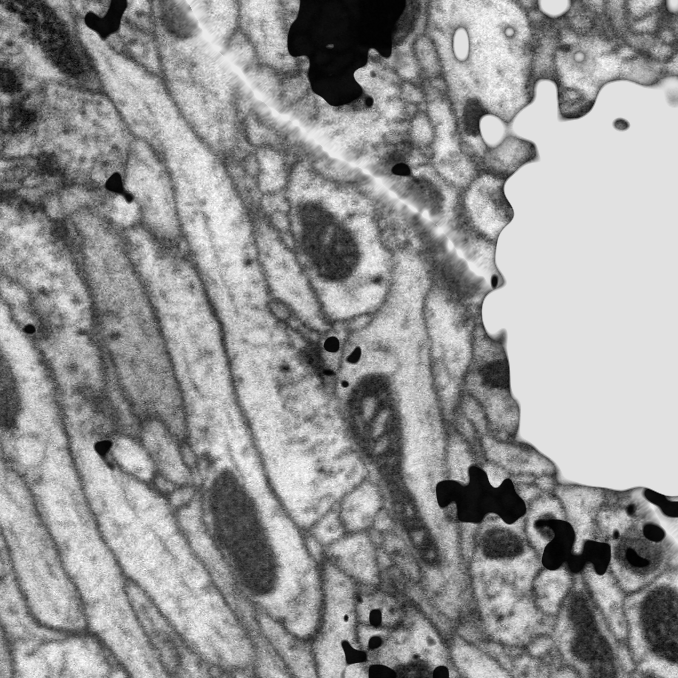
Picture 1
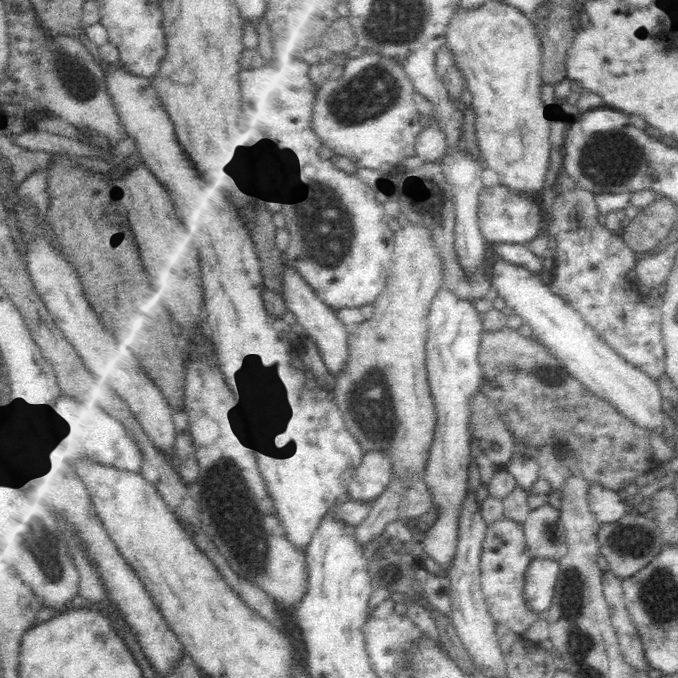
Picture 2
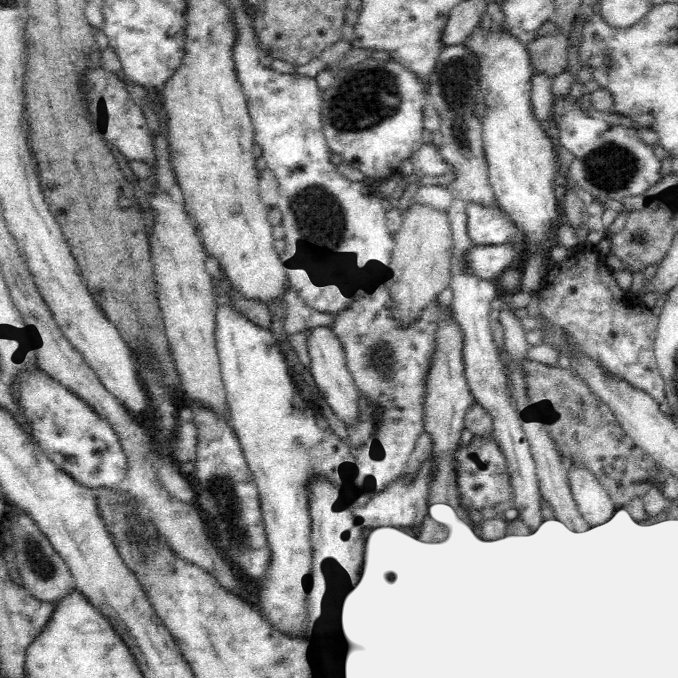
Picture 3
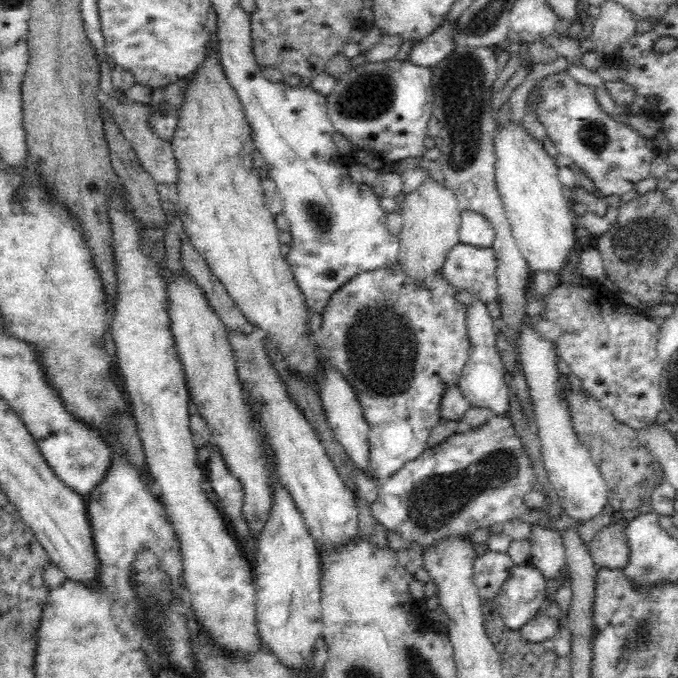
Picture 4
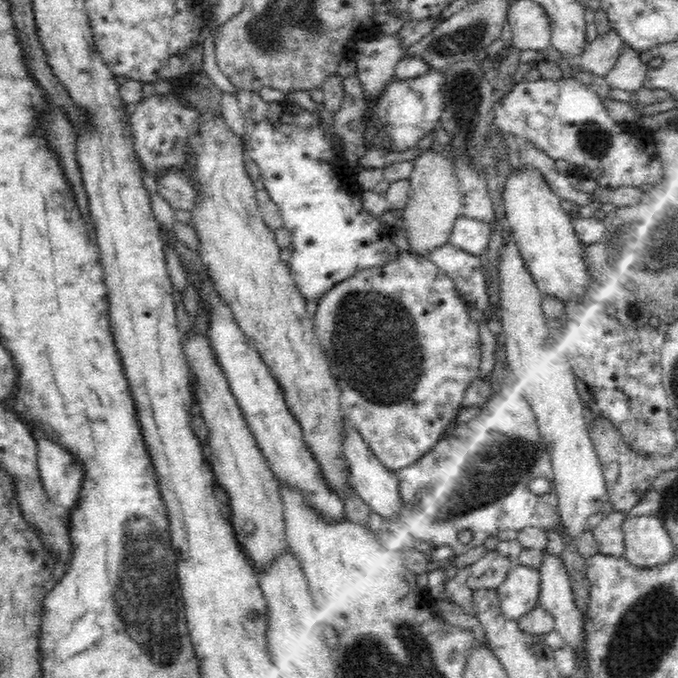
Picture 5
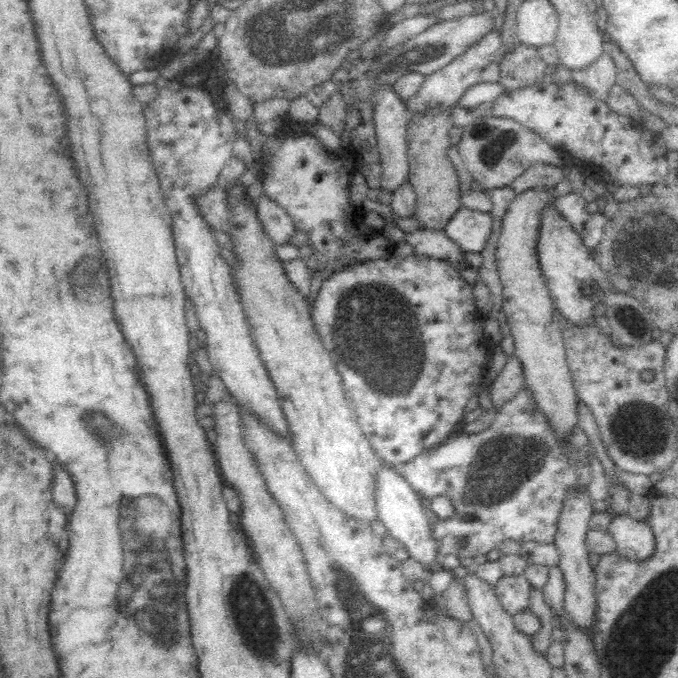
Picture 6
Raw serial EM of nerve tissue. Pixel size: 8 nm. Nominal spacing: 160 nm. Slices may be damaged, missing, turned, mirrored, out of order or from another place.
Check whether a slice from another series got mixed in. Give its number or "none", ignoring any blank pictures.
none

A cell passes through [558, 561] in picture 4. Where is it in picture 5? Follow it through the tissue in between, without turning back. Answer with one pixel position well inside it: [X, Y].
[556, 598]

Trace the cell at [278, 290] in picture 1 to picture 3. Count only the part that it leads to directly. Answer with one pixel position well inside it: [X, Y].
[334, 382]

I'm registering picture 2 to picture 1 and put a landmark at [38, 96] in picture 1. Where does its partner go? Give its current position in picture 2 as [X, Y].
[31, 98]

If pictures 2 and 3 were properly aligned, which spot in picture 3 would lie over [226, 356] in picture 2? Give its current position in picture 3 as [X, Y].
[223, 362]

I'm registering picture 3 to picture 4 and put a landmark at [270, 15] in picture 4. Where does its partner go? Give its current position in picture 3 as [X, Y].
[270, 15]

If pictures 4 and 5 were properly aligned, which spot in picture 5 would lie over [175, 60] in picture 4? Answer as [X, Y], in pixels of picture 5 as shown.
[172, 64]

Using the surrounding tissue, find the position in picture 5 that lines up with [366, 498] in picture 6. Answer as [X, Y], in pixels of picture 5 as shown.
[363, 502]

